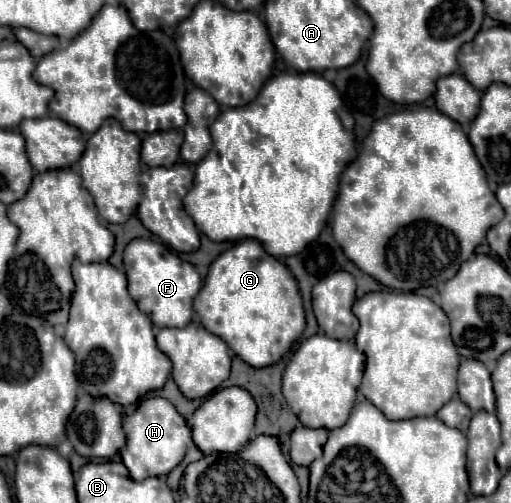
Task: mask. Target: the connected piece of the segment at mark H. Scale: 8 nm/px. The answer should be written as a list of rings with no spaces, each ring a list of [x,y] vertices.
[[[165,398],[141,400],[137,410],[123,420],[123,430],[127,436],[127,446],[121,450],[121,458],[133,480],[145,480],[147,476],[167,476],[183,460],[191,440],[191,430],[183,416]]]

